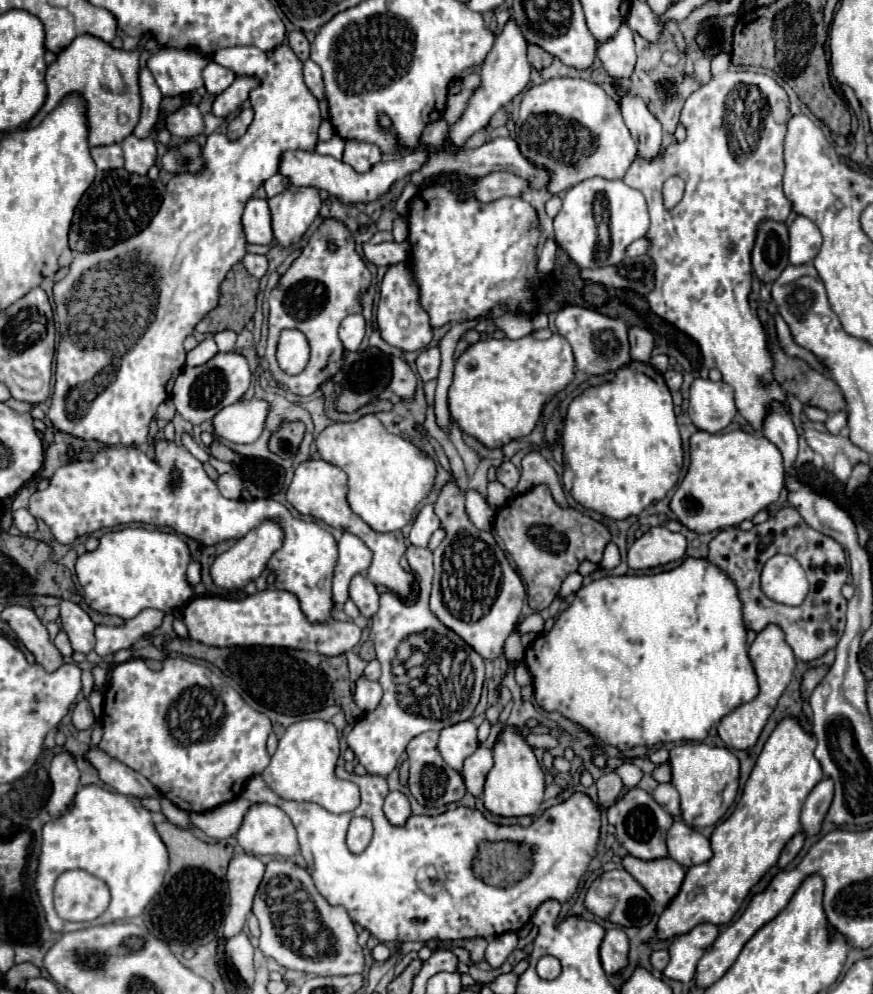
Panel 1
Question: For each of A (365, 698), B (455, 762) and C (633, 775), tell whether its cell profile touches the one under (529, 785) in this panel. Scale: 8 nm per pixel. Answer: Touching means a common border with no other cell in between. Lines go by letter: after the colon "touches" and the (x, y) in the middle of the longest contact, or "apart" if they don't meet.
A: apart
B: apart
C: apart

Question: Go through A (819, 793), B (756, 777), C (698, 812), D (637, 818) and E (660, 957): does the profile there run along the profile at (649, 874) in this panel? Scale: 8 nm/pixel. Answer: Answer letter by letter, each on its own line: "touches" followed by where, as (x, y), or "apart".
A: apart
B: touches (677, 893)
C: apart
D: touches (646, 860)
E: apart

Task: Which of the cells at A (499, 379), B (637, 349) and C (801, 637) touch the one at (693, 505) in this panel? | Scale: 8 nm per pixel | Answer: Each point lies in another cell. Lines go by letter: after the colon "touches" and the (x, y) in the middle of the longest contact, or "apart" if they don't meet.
A: apart
B: apart
C: touches (726, 528)

